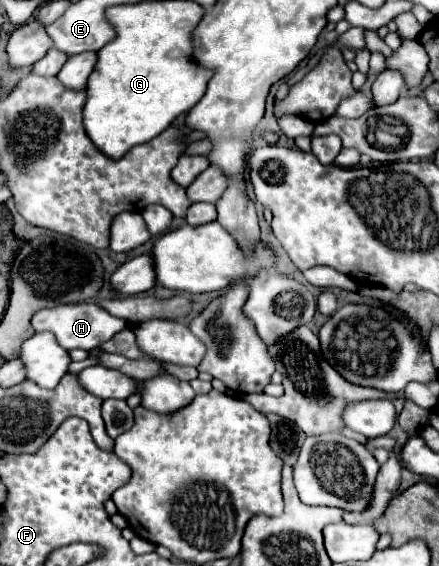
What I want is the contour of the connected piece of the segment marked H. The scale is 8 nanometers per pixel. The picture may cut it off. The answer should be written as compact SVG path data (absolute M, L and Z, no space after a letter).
M74 303L74 305L52 307L52 309L40 309L32 317L32 327L36 333L52 331L56 341L60 343L60 347L66 347L66 351L70 351L70 349L90 351L90 349L96 349L100 343L108 341L118 331L130 329L130 323L126 319L116 319L114 315L108 315L108 311L104 311L102 307L98 307L94 303Z

